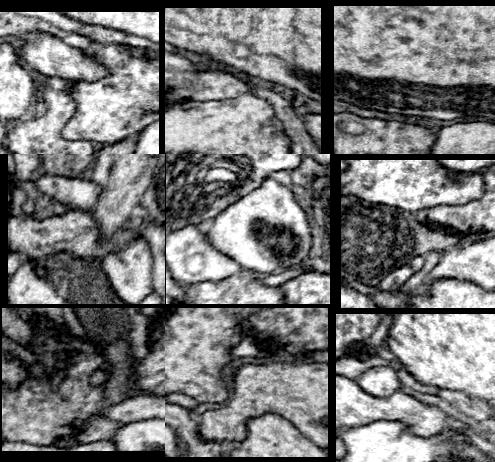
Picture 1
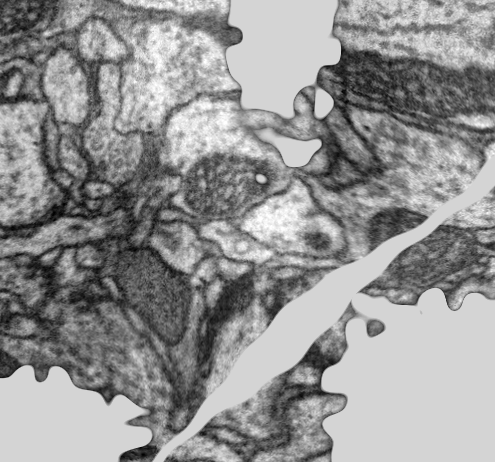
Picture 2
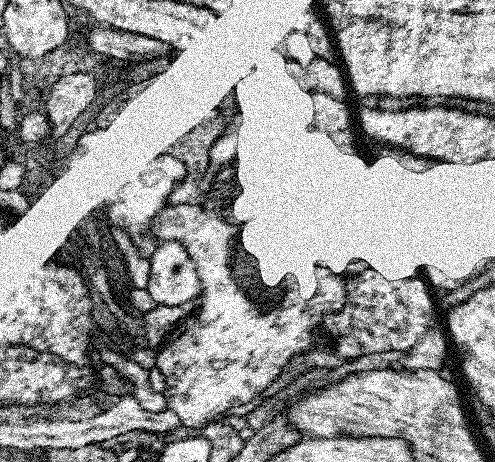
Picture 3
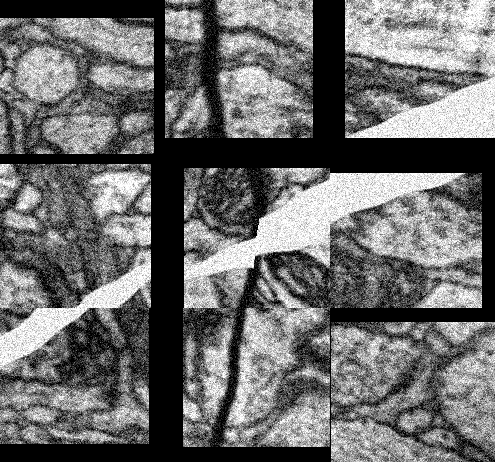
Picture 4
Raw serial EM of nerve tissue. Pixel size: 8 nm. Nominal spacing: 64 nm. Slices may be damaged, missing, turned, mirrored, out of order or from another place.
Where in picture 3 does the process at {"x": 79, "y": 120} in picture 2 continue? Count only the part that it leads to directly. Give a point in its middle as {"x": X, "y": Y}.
{"x": 36, "y": 21}

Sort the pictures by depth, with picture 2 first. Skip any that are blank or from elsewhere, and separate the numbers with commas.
2, 1, 4, 3

